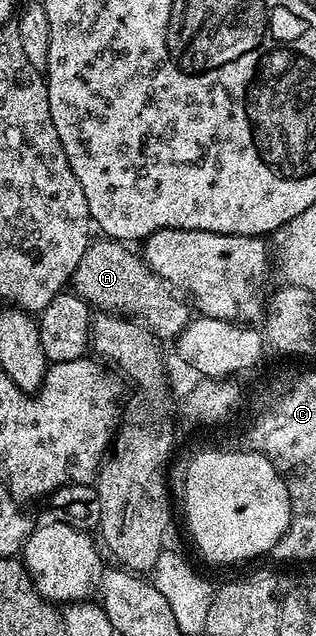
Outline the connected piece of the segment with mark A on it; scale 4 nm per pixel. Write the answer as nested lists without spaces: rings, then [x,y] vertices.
[[[91,239],[90,245],[84,250],[84,258],[80,258],[80,266],[76,266],[74,271],[74,295],[99,313],[117,314],[141,322],[162,342],[177,341],[178,335],[191,322],[191,305],[169,284],[163,282],[135,249],[133,252],[130,248],[133,247],[120,240]]]

